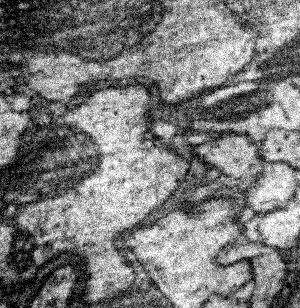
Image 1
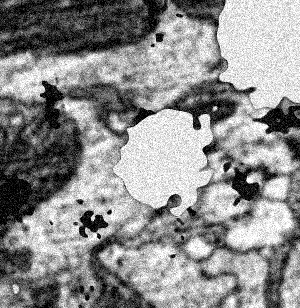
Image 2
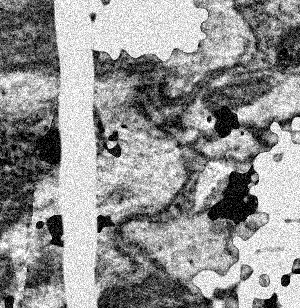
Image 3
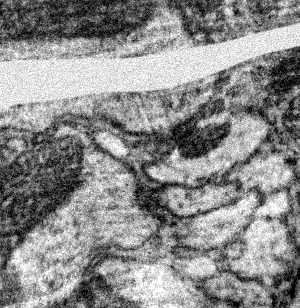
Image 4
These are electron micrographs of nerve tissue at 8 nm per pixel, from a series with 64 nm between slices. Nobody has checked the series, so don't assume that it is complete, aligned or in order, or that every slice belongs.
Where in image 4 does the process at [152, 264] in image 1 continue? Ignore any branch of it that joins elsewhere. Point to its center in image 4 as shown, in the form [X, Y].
[168, 297]

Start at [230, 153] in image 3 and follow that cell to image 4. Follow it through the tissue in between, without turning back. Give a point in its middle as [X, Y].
[184, 203]

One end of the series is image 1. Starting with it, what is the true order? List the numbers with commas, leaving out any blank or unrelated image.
1, 3, 2, 4

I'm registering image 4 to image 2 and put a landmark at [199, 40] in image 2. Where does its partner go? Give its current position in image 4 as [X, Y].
[197, 30]

